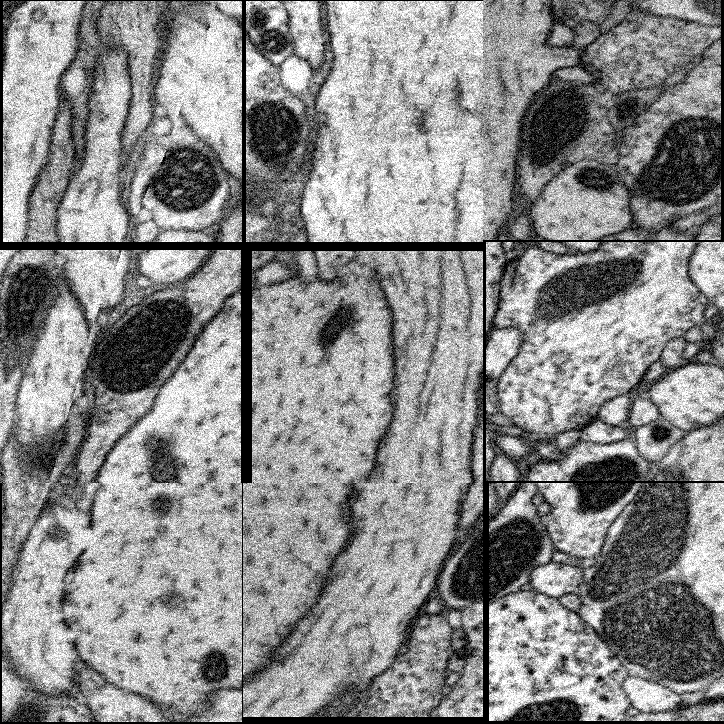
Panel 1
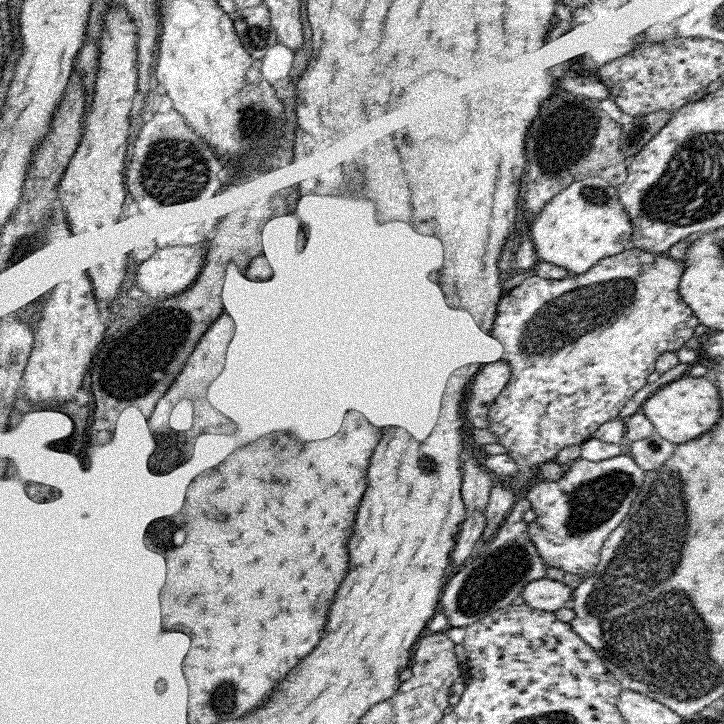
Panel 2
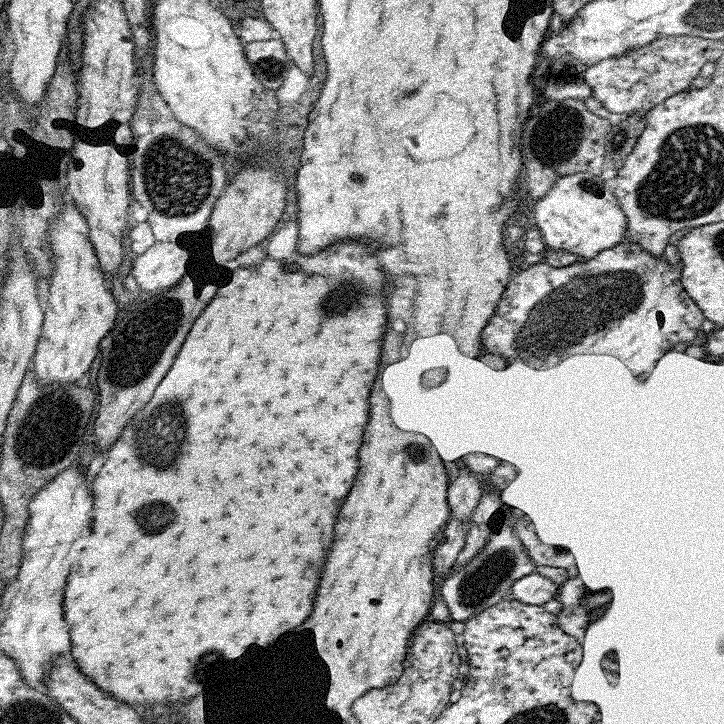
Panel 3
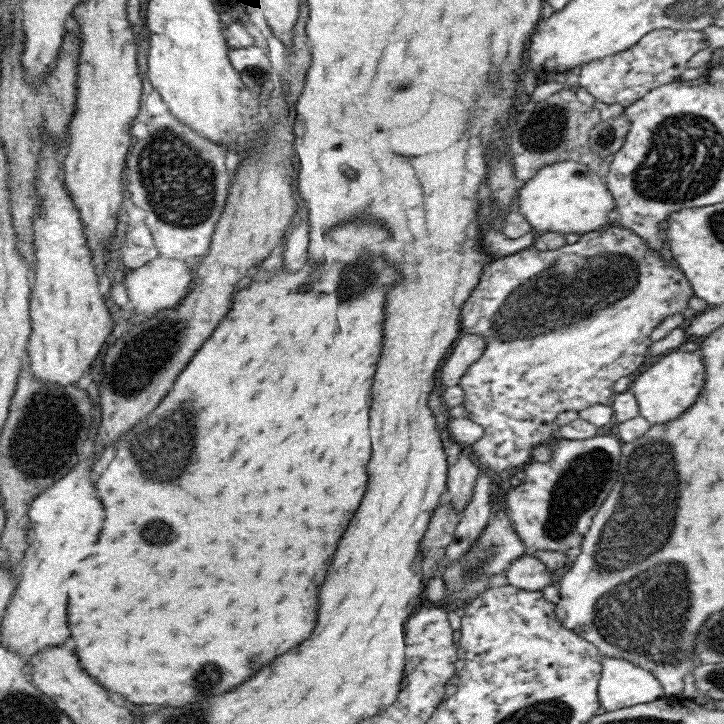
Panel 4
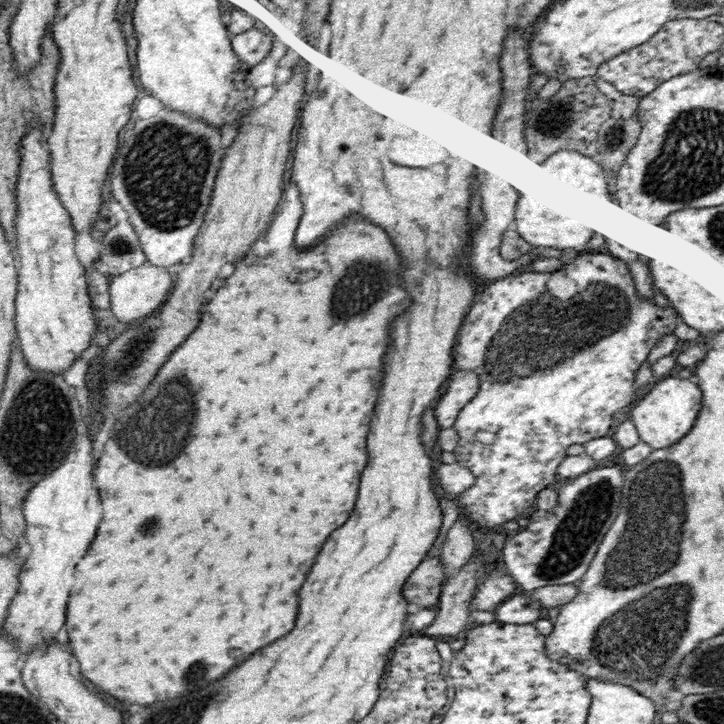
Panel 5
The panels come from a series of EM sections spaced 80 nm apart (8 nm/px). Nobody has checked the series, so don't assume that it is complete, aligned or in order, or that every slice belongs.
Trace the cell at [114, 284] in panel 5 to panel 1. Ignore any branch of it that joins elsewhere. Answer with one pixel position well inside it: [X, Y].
[172, 260]

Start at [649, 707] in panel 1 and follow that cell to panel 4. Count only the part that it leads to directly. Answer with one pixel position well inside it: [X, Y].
[625, 683]

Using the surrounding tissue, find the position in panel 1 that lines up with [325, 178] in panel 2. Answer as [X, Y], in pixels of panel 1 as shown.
[331, 168]

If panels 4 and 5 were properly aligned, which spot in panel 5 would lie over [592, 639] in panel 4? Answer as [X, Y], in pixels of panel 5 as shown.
[585, 669]

